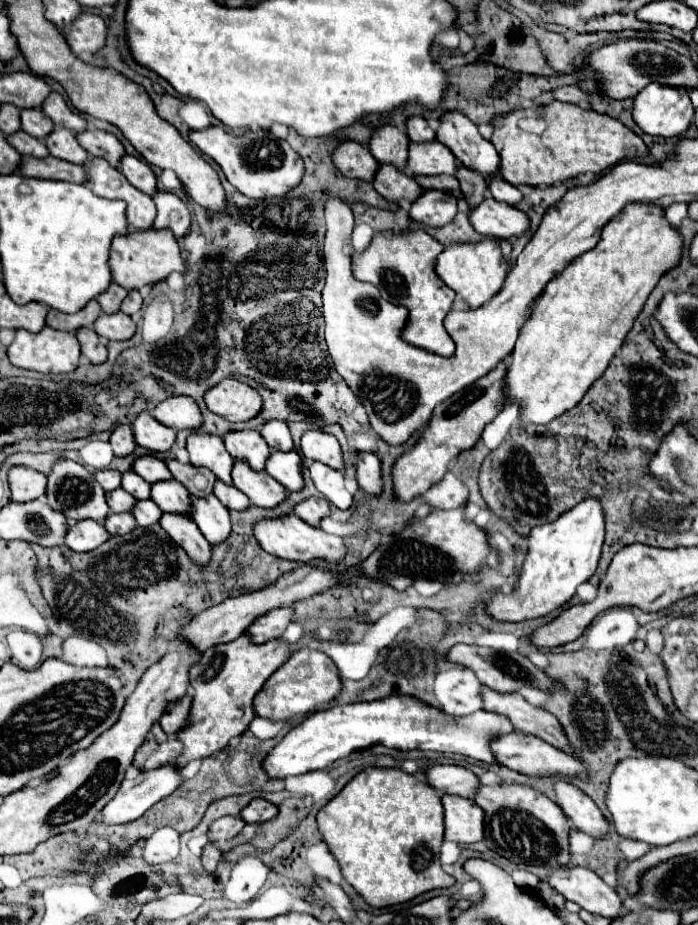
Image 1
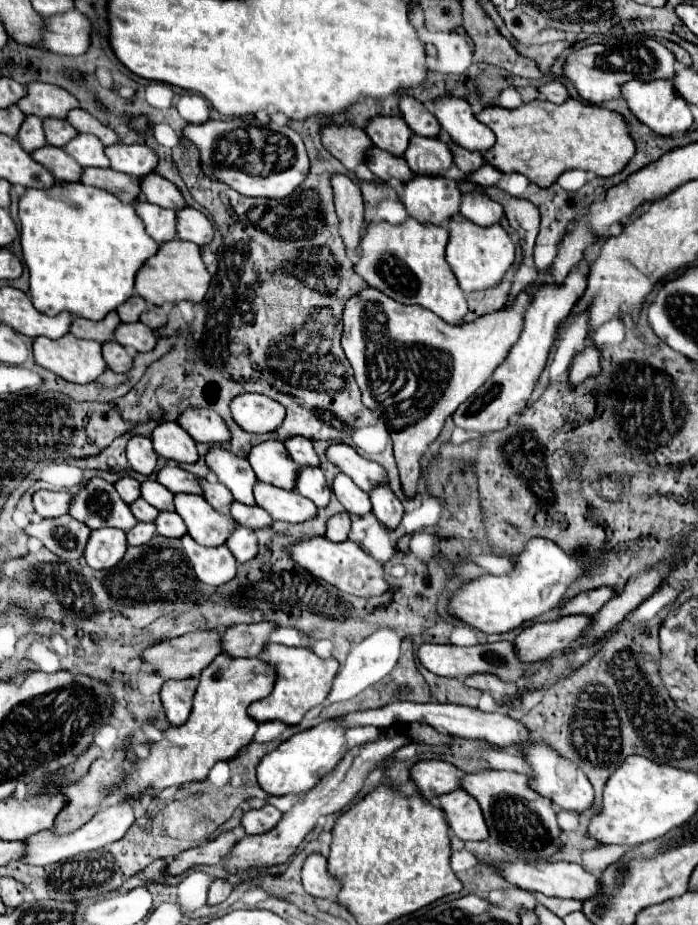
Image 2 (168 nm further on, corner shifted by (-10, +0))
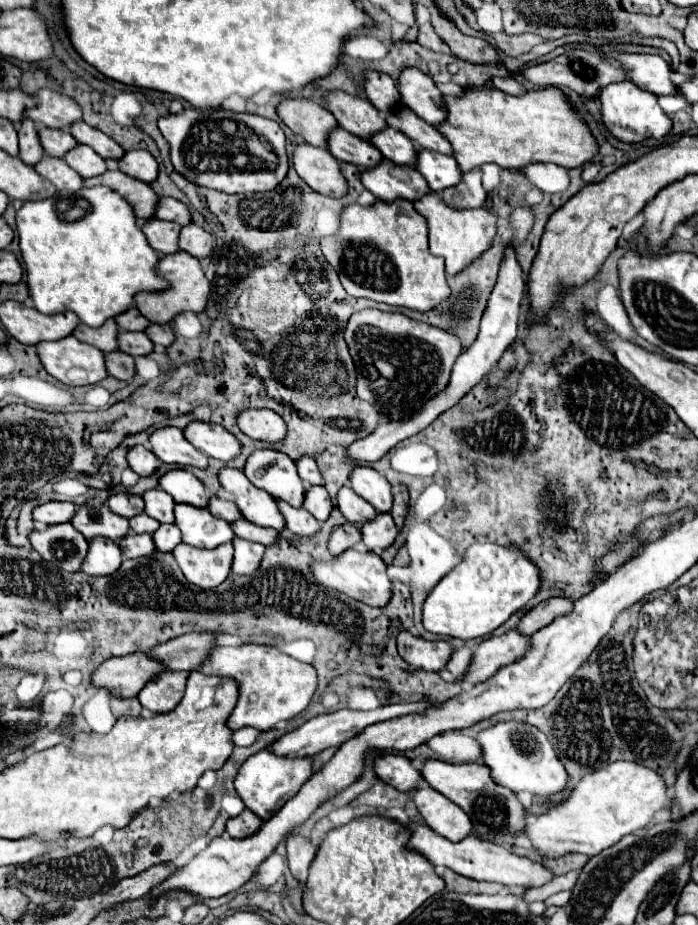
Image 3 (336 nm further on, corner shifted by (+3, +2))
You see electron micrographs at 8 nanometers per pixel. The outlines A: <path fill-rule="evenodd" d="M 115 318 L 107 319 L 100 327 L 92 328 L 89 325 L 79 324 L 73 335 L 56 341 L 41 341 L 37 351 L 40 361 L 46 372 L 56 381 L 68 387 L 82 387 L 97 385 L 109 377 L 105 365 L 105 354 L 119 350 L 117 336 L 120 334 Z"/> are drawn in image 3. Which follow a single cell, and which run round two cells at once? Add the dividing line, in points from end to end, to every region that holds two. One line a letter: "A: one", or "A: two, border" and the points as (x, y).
A: two, border (72, 336), (96, 346), (104, 354)

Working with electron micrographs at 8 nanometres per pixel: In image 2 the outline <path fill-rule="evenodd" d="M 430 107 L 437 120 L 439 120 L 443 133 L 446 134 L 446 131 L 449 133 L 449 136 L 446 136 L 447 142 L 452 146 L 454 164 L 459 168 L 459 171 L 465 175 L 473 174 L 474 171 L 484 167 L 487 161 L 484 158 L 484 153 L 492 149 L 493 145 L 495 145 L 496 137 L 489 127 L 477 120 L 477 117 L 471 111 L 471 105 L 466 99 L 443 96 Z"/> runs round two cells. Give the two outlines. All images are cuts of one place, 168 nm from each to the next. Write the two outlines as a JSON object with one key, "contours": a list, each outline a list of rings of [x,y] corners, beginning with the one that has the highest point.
{"contours":[[[[443,96],[430,107],[439,120],[443,133],[449,133],[446,137],[452,144],[467,151],[480,151],[481,154],[495,145],[493,131],[477,120],[465,98]]],[[[447,139],[447,142],[452,146],[454,164],[459,168],[461,173],[464,173],[465,175],[473,174],[474,171],[485,166],[487,160],[480,151],[467,151],[467,149],[452,144],[449,139]]]]}

